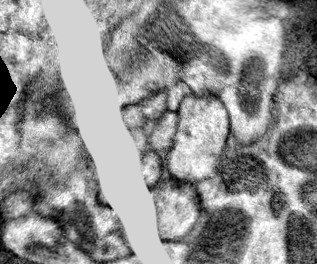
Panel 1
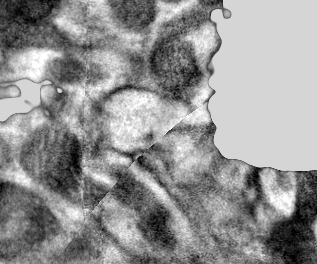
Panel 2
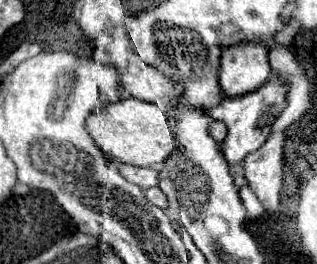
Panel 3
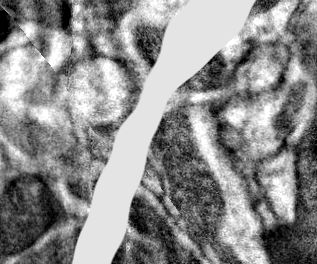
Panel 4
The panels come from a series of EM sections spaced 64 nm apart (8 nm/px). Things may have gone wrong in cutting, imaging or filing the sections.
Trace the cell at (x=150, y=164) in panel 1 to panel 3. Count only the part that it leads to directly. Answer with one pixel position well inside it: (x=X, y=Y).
(x=218, y=130)

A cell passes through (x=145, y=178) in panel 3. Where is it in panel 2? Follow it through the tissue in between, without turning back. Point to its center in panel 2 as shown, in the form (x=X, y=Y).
(x=113, y=160)

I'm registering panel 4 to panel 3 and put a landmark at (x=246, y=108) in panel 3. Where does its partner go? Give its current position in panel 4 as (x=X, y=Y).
(x=254, y=116)

